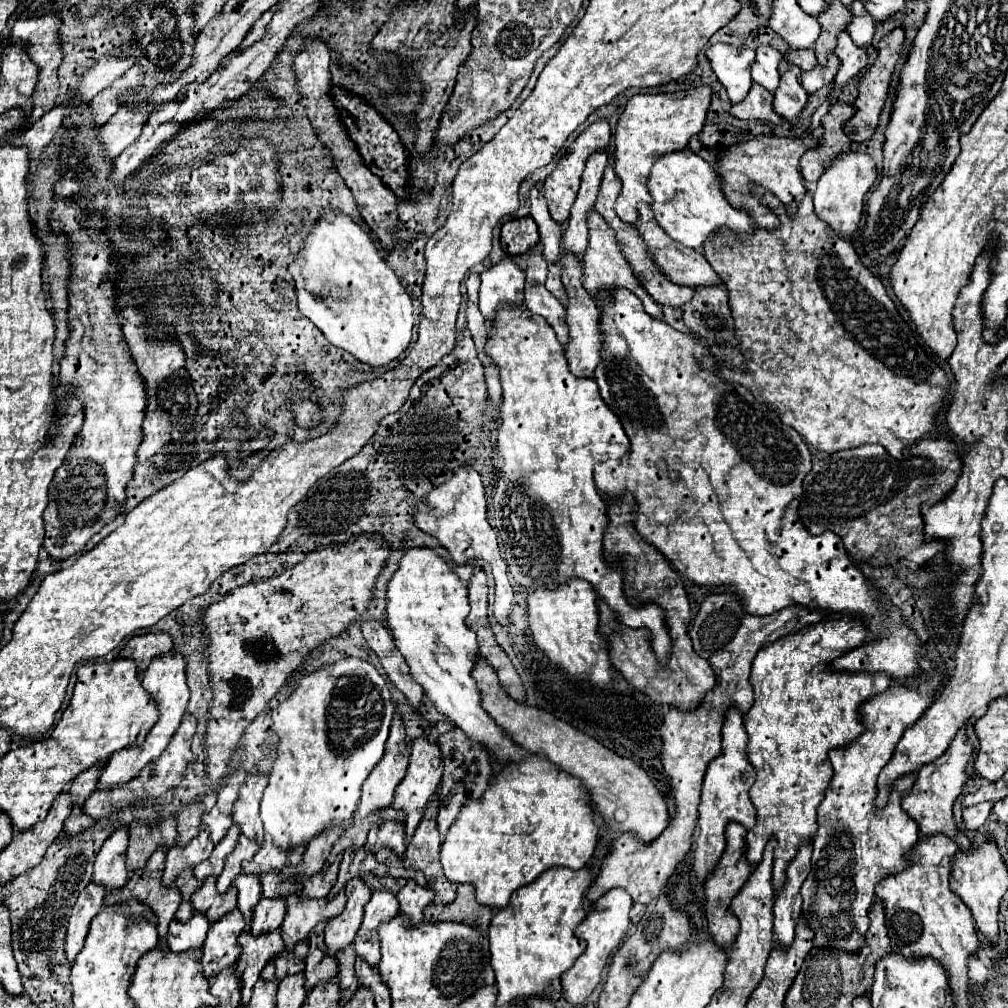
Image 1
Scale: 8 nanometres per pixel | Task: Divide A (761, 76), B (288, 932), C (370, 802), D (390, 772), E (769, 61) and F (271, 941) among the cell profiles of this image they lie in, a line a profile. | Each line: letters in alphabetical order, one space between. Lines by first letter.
A E
B
C D
F

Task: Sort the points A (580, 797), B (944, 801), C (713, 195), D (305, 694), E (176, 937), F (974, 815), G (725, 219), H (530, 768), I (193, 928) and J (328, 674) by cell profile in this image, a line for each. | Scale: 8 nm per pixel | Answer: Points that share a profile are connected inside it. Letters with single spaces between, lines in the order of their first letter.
A H
B
C G
D J
E I
F

